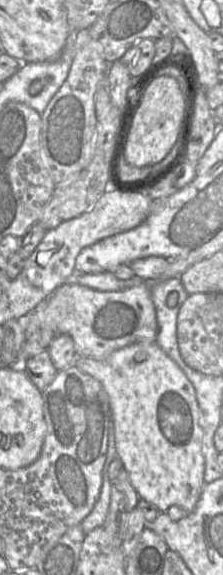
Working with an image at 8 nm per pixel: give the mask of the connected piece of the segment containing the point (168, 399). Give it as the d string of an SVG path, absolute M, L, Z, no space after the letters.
M155 341L128 345L112 352L103 360L75 353L72 366L97 379L106 392L113 420L117 455L139 497L156 506L160 512L165 512L171 506L178 506L186 515L191 513L205 486L203 428L195 389L178 364Z

